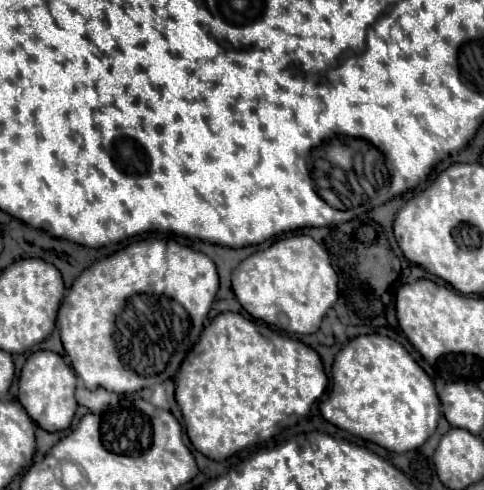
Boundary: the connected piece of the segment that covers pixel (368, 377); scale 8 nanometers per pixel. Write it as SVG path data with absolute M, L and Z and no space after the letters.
M378 334L358 336L338 352L328 398L334 412L326 412L322 402L324 420L396 454L418 450L434 434L440 418L440 400L428 374L400 342Z

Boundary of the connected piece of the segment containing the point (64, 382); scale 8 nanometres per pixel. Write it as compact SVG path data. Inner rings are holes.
M40 350L28 356L22 374L20 374L20 386L18 386L18 402L24 406L28 416L46 432L58 432L66 430L74 418L74 412L78 408L76 398L76 374L72 372L70 366L62 360L62 356Z

